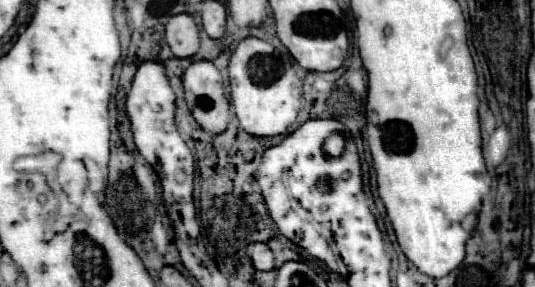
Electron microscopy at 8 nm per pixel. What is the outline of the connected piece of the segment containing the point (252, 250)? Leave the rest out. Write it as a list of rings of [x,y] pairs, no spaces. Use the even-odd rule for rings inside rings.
[[[251,243],[251,245],[247,247],[247,255],[251,257],[253,265],[255,265],[259,271],[273,271],[273,269],[275,269],[273,253],[271,253],[271,249],[269,249],[265,243]]]

